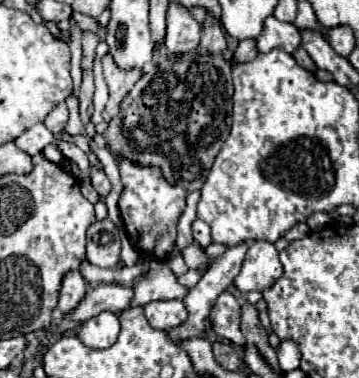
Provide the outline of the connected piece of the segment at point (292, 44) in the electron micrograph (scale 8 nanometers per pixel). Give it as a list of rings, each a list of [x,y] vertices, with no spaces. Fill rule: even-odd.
[[[274,16],[266,18],[262,34],[256,38],[260,52],[270,52],[274,48],[280,48],[288,54],[294,54],[294,50],[302,44],[300,32],[290,22],[278,22]]]

